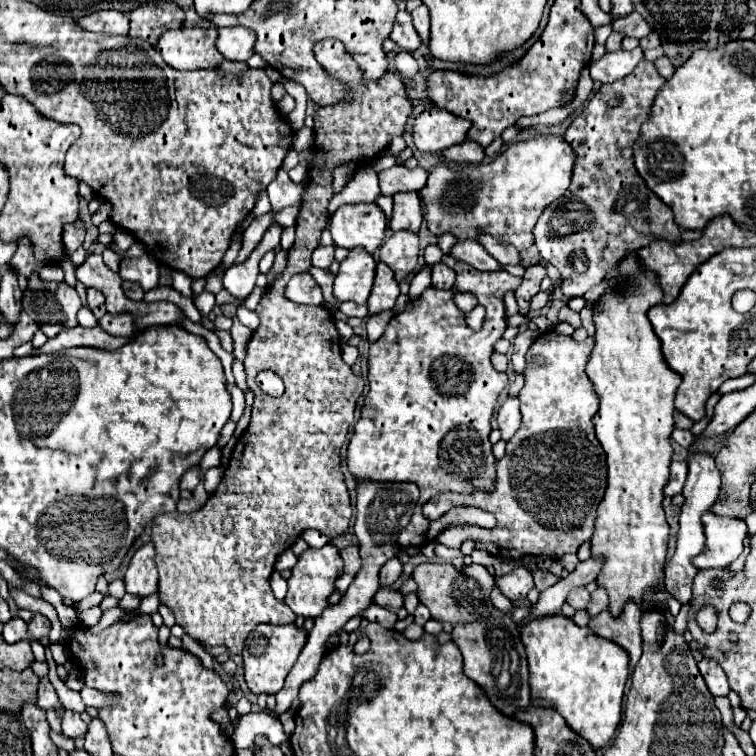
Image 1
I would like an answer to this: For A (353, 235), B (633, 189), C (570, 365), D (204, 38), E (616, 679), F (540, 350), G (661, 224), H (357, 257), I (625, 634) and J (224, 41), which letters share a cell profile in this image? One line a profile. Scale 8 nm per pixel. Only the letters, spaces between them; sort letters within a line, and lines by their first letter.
A
B G
C F
D
E
H
I
J

